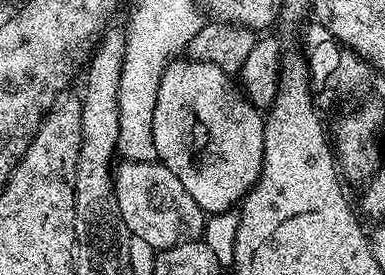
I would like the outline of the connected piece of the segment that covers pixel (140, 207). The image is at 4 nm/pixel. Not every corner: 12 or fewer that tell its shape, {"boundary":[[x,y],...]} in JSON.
{"boundary":[[160,162],[114,168],[118,214],[155,250],[197,240],[207,213]]}

